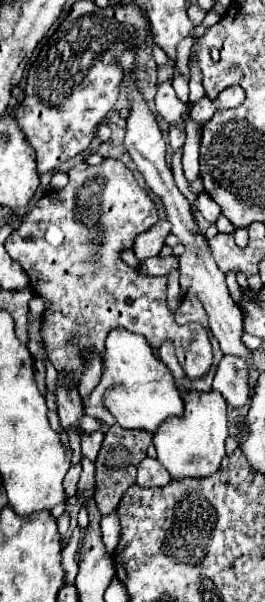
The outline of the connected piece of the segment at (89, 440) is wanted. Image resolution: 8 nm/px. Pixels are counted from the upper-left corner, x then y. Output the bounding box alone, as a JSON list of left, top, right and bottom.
[81,430,103,460]

